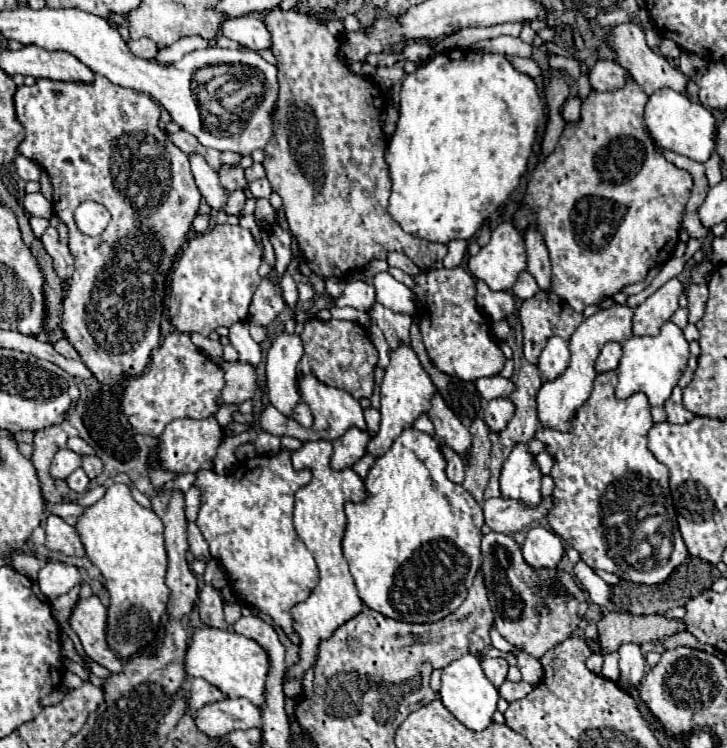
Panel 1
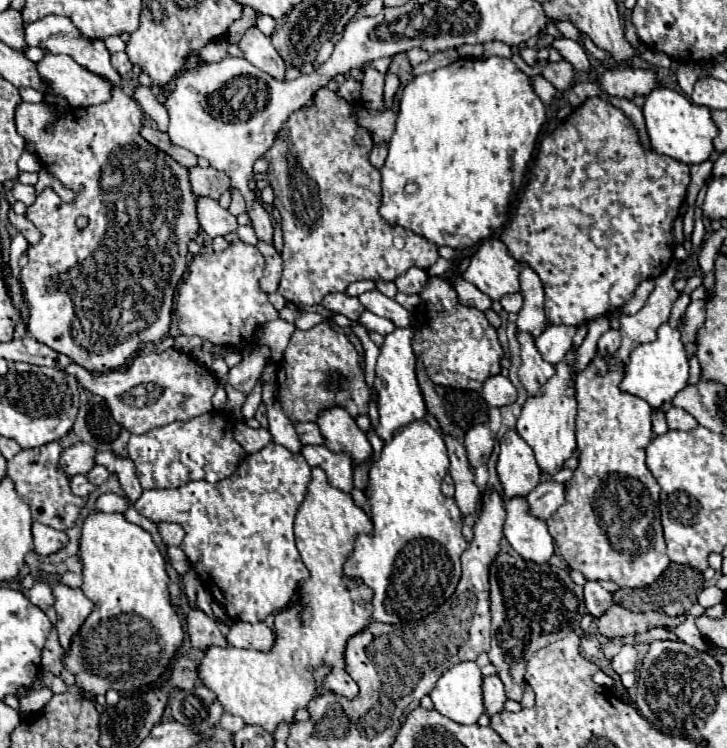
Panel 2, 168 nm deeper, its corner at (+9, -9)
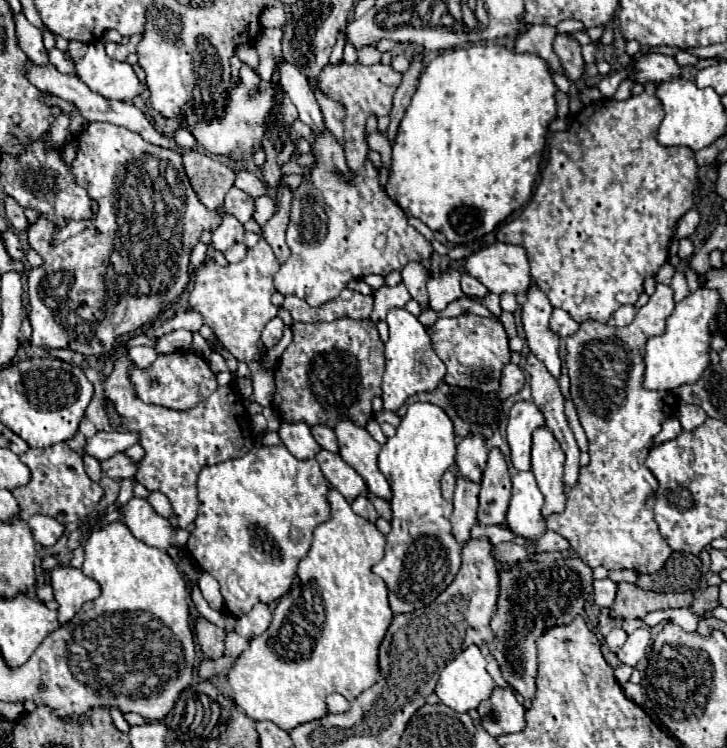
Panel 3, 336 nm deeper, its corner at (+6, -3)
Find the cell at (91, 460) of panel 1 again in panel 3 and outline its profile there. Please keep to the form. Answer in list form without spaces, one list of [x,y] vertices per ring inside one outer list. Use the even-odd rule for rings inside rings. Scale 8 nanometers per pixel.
[[[117,454],[117,456],[111,456],[109,460],[103,460],[101,470],[109,478],[121,478],[123,480],[123,478],[133,478],[137,466],[125,454]]]

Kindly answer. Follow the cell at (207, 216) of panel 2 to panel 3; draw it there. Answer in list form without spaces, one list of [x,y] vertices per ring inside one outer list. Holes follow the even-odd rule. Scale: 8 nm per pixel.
[[[223,212],[221,224],[213,230],[213,242],[211,244],[213,244],[215,250],[225,252],[233,242],[241,242],[243,240],[243,232],[245,232],[243,224],[235,216]]]

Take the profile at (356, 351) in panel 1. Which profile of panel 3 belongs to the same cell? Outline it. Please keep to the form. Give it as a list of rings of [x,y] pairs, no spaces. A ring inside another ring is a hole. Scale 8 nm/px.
[[[337,318],[333,322],[315,322],[315,324],[293,324],[293,340],[283,352],[279,366],[275,370],[275,400],[273,408],[285,420],[305,422],[307,426],[325,424],[333,428],[337,420],[349,418],[359,426],[365,426],[371,416],[371,400],[373,396],[381,394],[385,370],[385,356],[383,356],[383,342],[379,332],[371,320],[353,320],[353,318]]]

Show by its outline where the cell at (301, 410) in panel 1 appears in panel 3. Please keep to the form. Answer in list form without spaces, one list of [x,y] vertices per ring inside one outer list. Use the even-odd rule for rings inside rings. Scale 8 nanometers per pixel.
[[[317,424],[317,426],[311,428],[311,434],[321,448],[325,448],[329,452],[337,452],[337,438],[335,438],[335,432],[329,426]]]

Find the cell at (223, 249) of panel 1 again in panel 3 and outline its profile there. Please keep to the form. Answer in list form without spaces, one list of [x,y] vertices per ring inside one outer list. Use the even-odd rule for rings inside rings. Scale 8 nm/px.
[[[263,238],[255,248],[247,250],[247,256],[237,264],[219,266],[209,258],[195,270],[189,308],[203,316],[203,324],[209,326],[219,342],[241,362],[259,358],[259,336],[265,324],[277,316],[277,306],[271,302],[271,296],[275,294],[273,276],[277,270],[279,262]]]

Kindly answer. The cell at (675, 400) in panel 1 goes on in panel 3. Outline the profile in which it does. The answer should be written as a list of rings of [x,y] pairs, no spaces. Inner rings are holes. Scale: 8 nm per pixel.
[[[683,404],[683,406],[679,406],[679,410],[677,410],[677,418],[679,418],[679,422],[681,422],[681,426],[683,426],[685,430],[695,430],[697,426],[701,426],[701,424],[705,422],[707,414],[705,414],[705,410],[699,408],[699,406]]]

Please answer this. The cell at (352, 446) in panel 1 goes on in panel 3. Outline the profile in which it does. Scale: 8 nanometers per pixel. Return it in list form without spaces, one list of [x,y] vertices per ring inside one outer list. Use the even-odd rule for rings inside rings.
[[[319,450],[315,460],[319,462],[321,472],[329,480],[329,484],[333,484],[333,488],[337,488],[349,502],[365,494],[367,486],[363,478],[339,454],[329,450]]]

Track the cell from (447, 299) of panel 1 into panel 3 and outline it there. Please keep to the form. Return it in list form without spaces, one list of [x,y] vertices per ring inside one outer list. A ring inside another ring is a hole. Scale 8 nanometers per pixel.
[[[463,314],[457,318],[439,318],[427,328],[431,336],[431,346],[437,356],[447,366],[445,382],[461,388],[477,388],[481,392],[495,392],[499,388],[501,368],[509,362],[509,338],[499,320]]]

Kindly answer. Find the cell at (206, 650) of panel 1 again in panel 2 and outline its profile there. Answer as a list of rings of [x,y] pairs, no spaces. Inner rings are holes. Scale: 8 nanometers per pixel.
[[[312,468],[308,494],[294,522],[296,546],[310,570],[310,578],[300,582],[298,588],[300,608],[282,610],[274,616],[276,640],[270,652],[212,646],[200,664],[200,680],[218,696],[224,712],[240,716],[246,724],[274,732],[278,724],[294,722],[296,710],[308,708],[308,702],[316,698],[314,670],[322,664],[330,666],[322,682],[326,692],[334,692],[346,700],[358,696],[358,684],[344,670],[344,650],[346,642],[372,622],[372,590],[362,580],[346,578],[344,562],[354,550],[356,536],[370,534],[370,530],[370,518],[352,502],[350,494],[330,486],[326,474],[320,468]]]

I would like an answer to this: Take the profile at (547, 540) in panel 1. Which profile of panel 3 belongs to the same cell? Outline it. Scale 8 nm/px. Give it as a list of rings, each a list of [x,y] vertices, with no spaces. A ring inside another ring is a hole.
[[[517,472],[513,476],[513,494],[507,512],[511,532],[537,542],[547,532],[547,520],[541,514],[543,494],[535,484],[533,472]]]

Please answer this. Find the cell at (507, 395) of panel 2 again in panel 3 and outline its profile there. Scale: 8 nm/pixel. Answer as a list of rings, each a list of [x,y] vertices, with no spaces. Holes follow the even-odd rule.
[[[509,362],[509,364],[505,364],[503,370],[501,370],[501,382],[499,382],[497,394],[499,394],[501,400],[505,400],[505,398],[517,394],[517,392],[523,388],[523,384],[525,384],[525,374],[523,374],[523,370],[521,370],[519,366],[515,366],[515,364]]]

